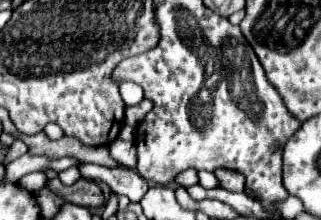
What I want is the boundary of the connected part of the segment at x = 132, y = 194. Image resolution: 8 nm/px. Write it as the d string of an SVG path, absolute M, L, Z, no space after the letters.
M84 164L80 172L88 180L102 180L106 182L116 194L124 194L130 202L140 202L148 192L148 182L130 168L104 168L98 164Z

